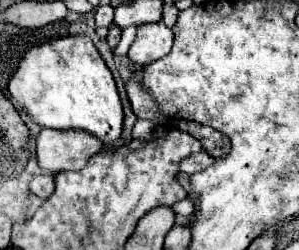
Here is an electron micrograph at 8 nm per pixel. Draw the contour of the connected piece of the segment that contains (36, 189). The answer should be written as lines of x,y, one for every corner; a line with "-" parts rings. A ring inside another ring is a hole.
41,174
31,180
31,192
43,200
47,200
53,194
53,190
55,190
55,180
49,174

